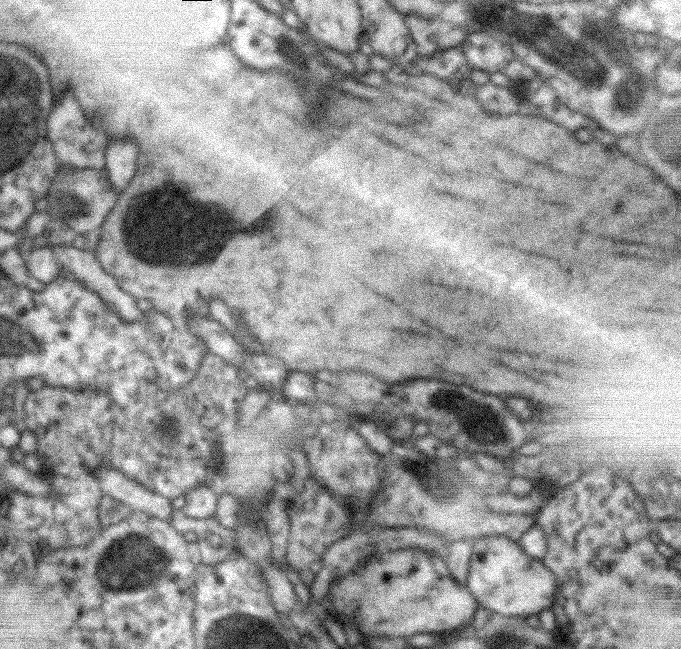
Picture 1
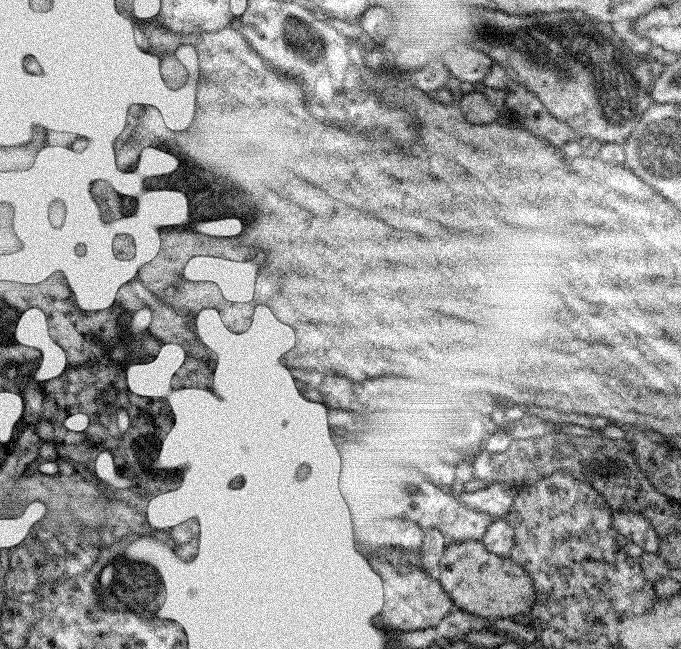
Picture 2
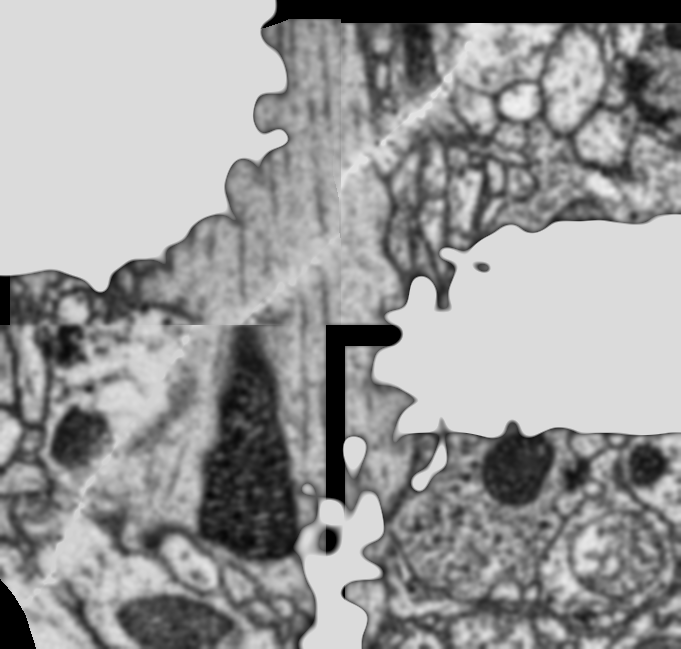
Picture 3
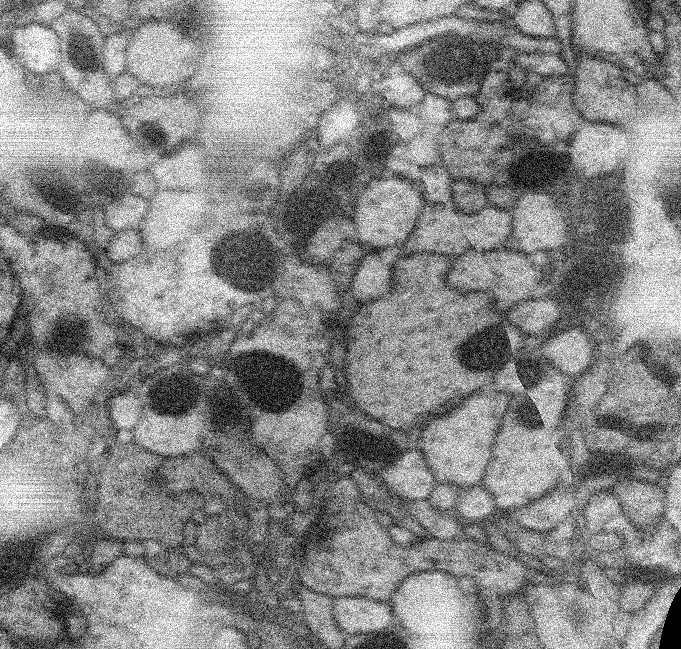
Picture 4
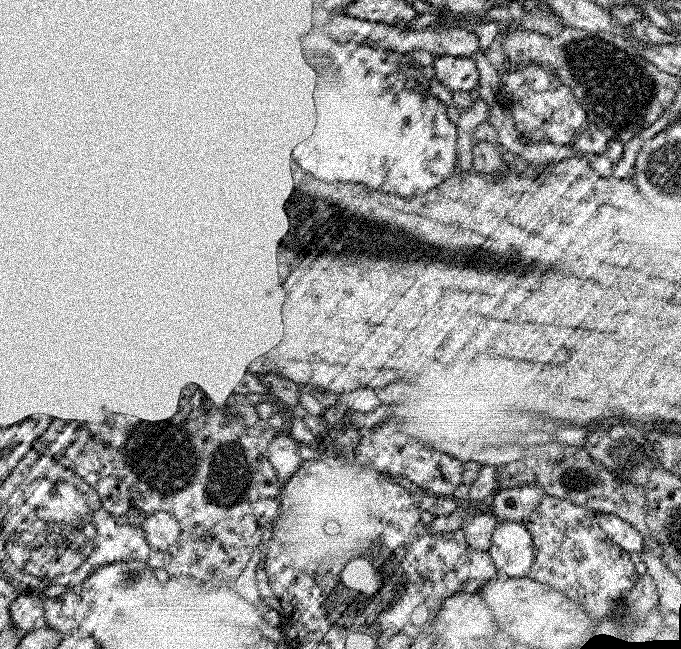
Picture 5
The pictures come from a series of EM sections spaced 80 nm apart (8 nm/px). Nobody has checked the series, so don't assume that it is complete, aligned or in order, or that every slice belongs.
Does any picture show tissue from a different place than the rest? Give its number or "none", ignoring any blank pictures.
4

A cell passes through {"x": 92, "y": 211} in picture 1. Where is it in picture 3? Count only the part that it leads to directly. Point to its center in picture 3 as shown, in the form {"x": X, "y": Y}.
{"x": 240, "y": 586}

